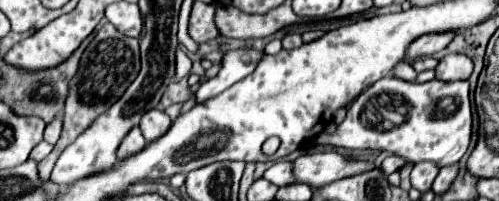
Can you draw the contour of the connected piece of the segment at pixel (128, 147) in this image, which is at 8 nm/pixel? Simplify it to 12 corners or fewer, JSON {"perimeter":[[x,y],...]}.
{"perimeter":[[140,128],[126,134],[118,148],[118,158],[140,152],[146,146]]}

